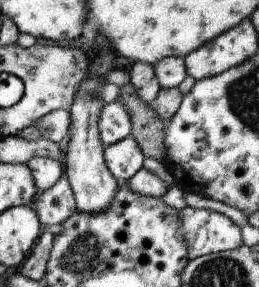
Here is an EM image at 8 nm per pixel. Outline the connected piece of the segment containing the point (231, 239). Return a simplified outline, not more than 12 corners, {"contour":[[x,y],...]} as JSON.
{"contour":[[178,210],[189,261],[242,245],[219,212]]}

